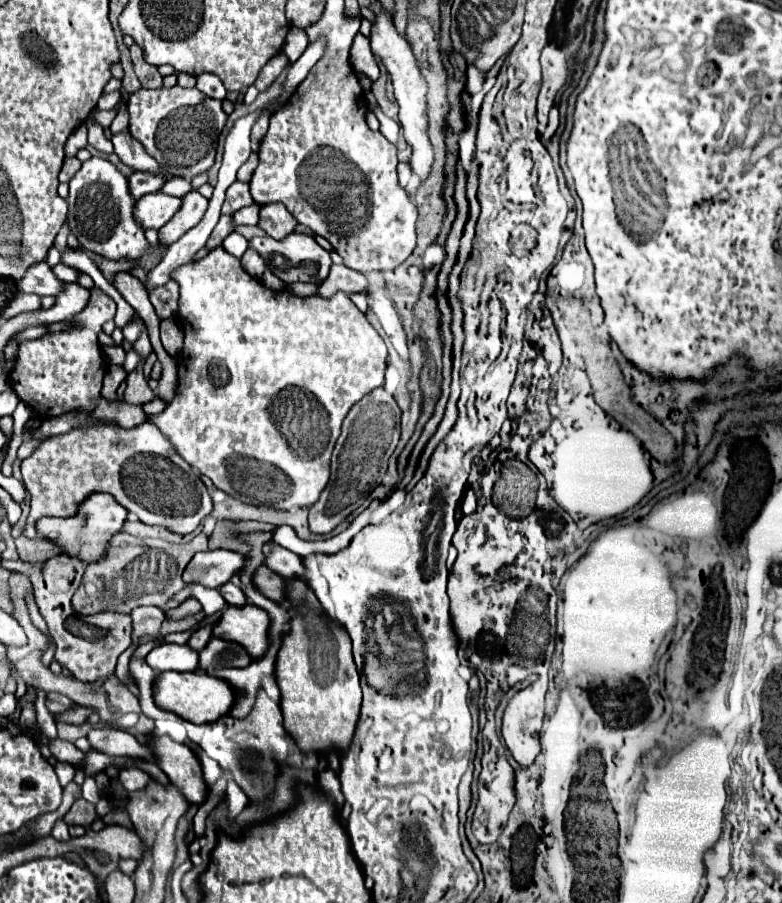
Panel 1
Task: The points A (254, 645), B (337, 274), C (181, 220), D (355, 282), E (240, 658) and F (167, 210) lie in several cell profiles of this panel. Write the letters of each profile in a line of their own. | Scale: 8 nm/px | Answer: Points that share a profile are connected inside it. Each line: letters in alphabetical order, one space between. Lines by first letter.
A
B D
C
E
F

